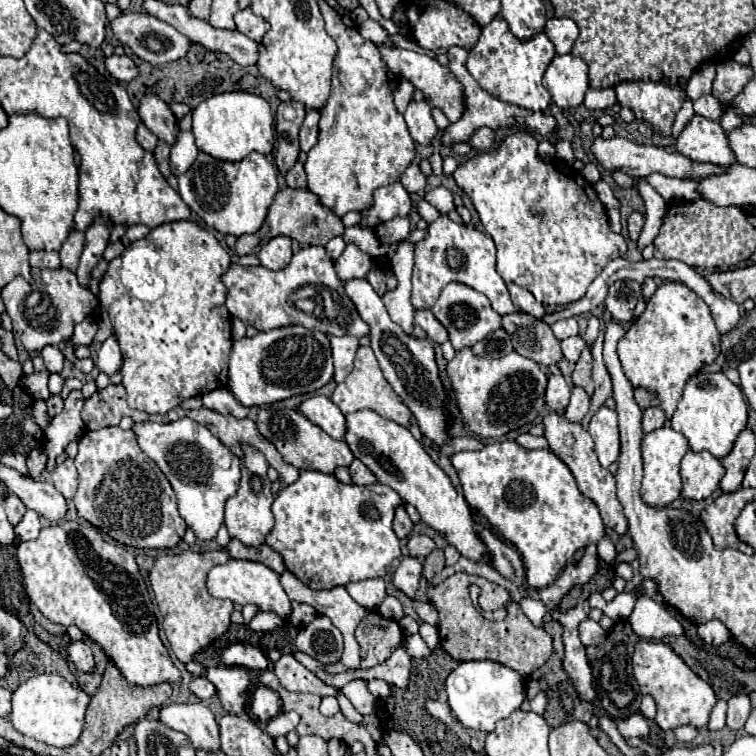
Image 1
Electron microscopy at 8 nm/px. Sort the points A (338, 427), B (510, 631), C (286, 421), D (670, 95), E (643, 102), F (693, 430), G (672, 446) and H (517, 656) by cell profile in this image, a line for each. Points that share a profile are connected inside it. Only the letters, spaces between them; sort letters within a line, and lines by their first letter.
A
B H
C
D E
F
G

